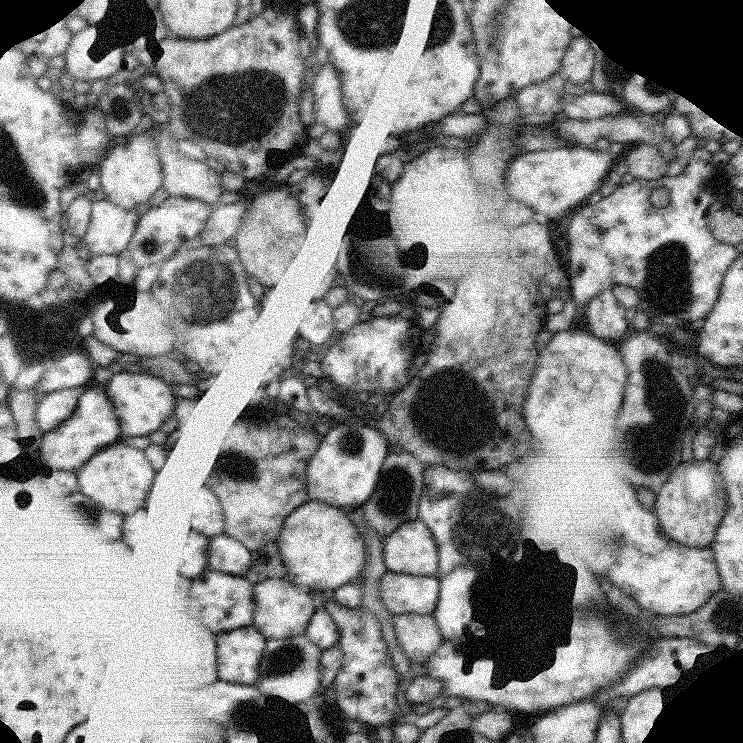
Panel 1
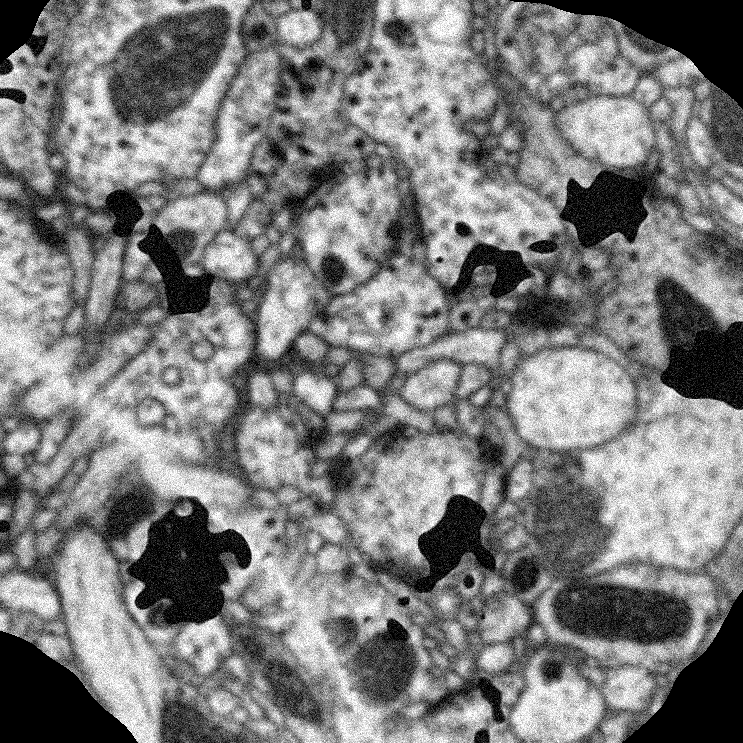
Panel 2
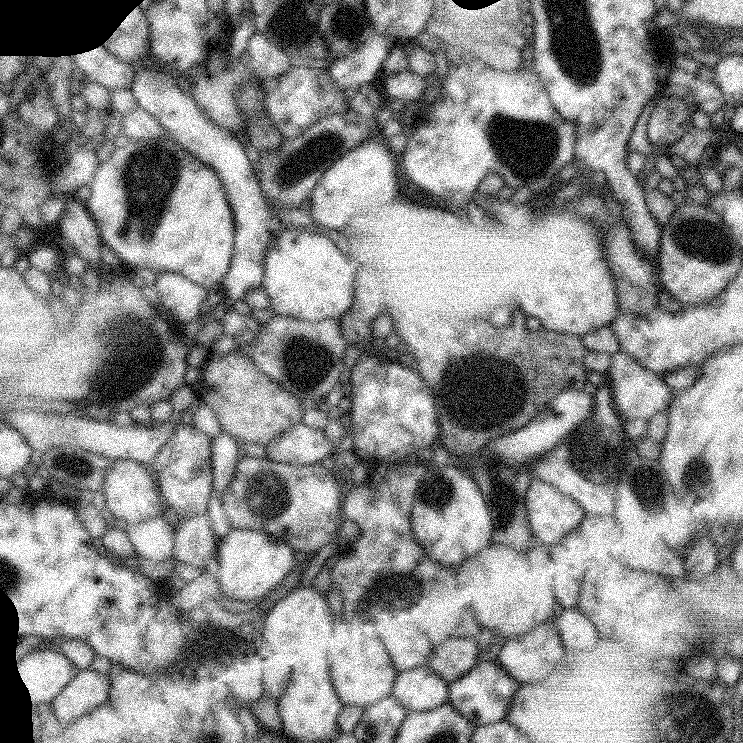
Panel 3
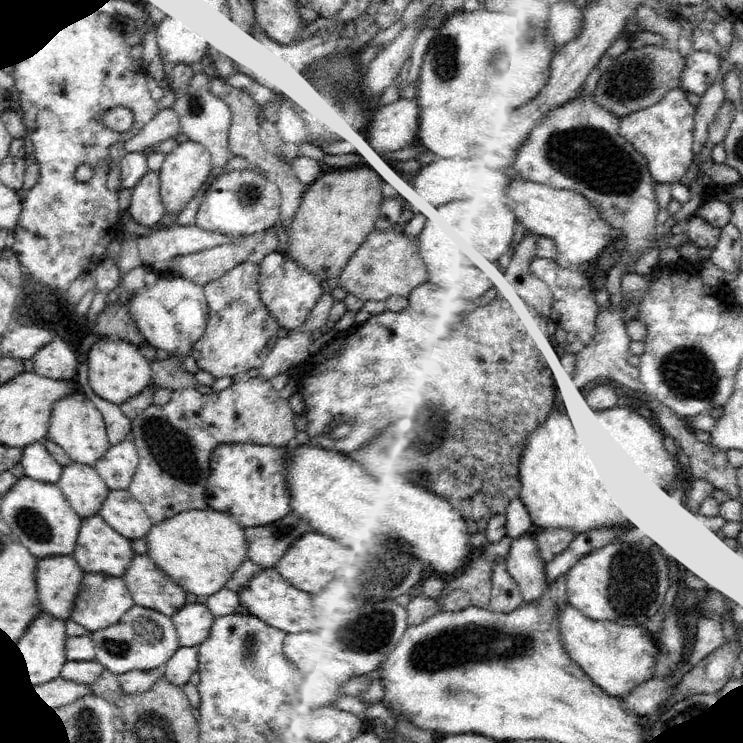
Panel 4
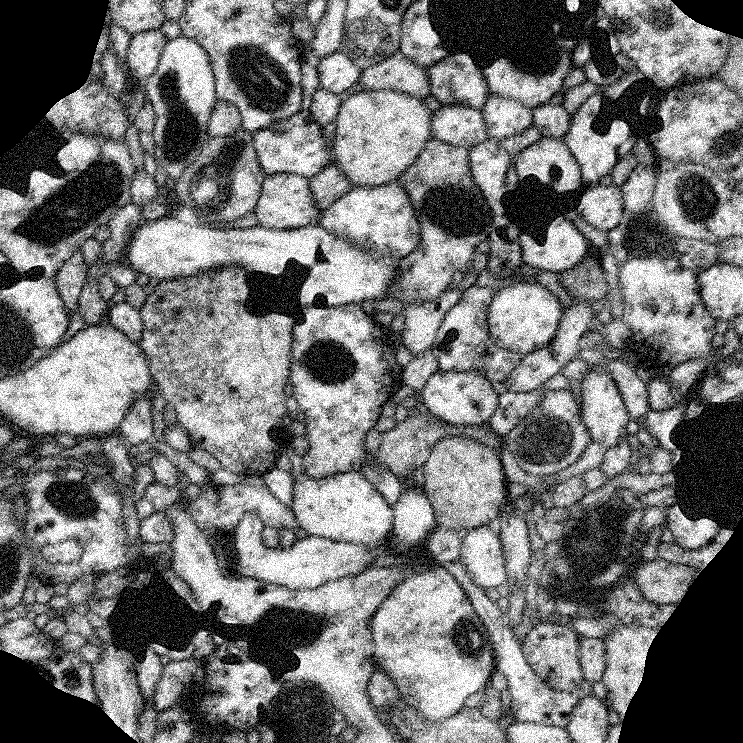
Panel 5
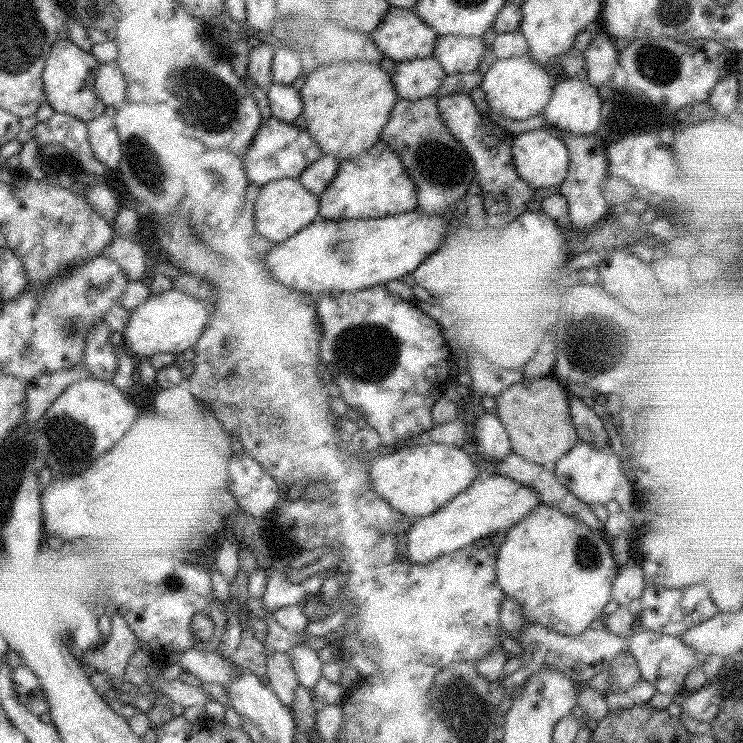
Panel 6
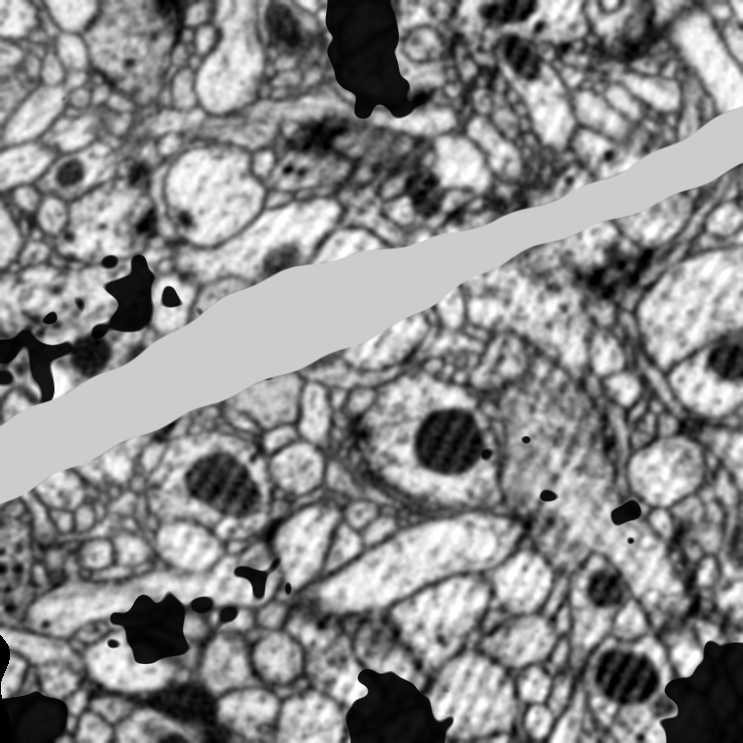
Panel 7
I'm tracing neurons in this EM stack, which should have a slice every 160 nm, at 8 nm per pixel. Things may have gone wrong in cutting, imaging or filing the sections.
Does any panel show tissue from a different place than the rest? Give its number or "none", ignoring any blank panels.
2

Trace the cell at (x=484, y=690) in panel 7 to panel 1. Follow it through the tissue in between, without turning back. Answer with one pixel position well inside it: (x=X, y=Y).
(x=321, y=548)

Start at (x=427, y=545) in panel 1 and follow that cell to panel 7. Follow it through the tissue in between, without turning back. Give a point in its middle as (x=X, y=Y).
(x=523, y=581)

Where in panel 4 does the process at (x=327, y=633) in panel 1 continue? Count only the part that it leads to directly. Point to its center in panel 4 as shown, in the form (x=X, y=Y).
(x=192, y=625)

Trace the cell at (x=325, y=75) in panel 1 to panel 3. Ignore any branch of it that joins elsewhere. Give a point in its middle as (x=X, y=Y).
(x=183, y=298)

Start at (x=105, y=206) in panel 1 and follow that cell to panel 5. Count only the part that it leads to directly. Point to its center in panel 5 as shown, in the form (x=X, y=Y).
(x=630, y=388)

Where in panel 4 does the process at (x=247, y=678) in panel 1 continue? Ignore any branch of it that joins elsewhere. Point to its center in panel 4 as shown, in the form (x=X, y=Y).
(x=102, y=600)

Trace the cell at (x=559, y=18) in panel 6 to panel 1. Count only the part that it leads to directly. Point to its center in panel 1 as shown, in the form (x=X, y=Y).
(x=94, y=428)

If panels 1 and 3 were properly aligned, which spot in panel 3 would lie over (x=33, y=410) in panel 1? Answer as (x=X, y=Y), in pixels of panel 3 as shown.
(x=262, y=693)

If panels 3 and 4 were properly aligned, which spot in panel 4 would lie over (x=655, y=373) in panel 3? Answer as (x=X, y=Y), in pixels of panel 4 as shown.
(x=499, y=581)

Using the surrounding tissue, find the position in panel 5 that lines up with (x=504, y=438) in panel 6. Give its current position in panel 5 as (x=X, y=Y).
(x=426, y=491)

